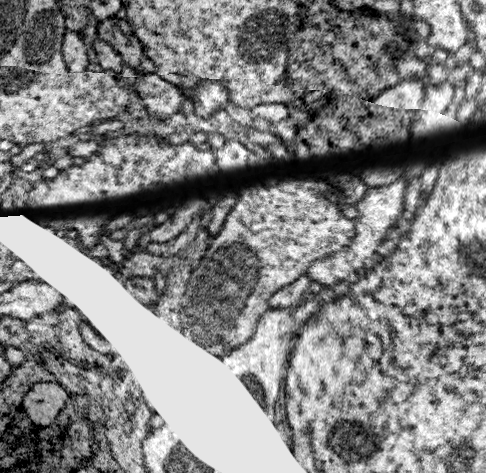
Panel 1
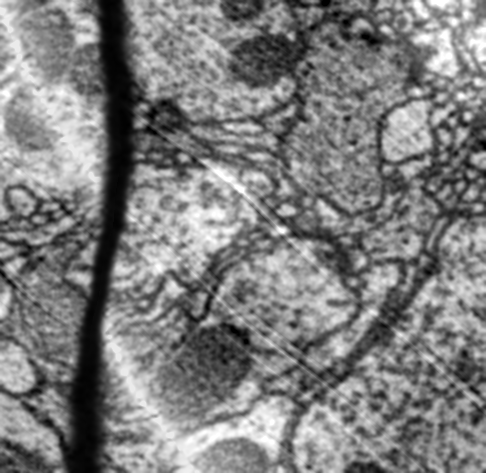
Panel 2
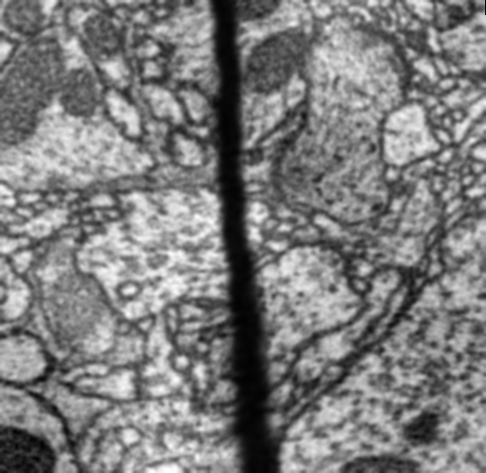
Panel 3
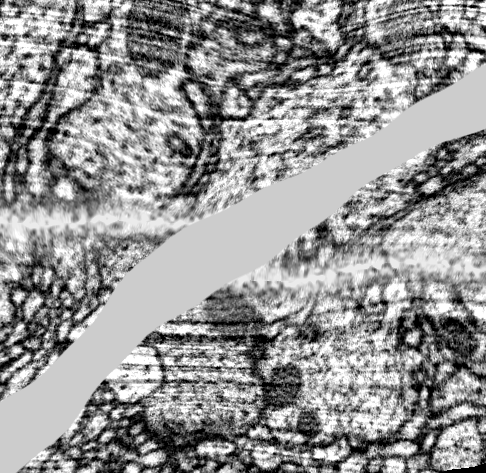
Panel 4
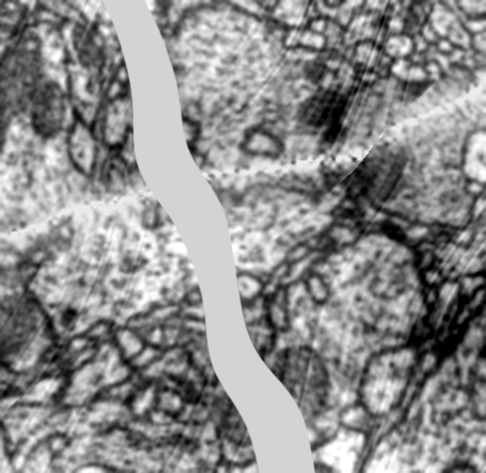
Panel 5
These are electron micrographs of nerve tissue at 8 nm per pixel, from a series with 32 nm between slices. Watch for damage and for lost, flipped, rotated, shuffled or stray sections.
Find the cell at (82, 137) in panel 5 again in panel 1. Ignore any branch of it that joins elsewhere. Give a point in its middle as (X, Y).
(74, 54)

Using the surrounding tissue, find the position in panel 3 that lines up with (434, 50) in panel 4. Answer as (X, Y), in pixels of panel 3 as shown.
(47, 267)

